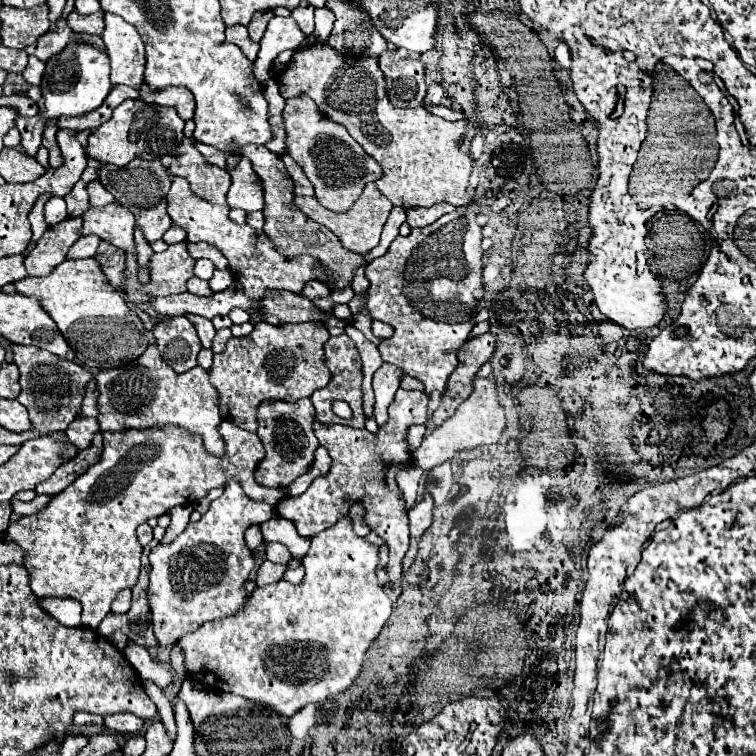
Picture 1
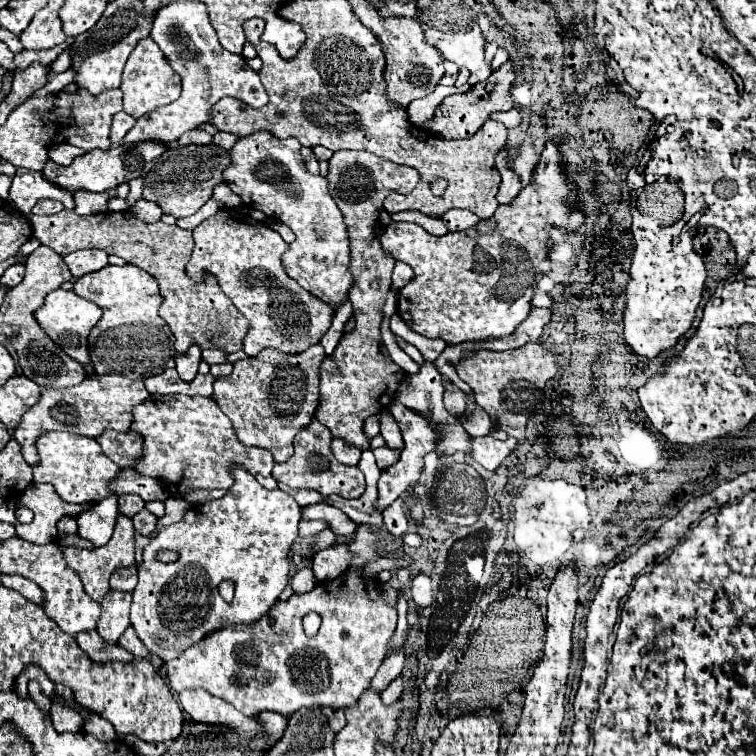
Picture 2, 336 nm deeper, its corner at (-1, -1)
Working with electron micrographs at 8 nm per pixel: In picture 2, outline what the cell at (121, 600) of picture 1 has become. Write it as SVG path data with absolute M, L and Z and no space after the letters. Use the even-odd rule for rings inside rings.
M136 566L114 570L114 574L110 576L110 588L122 590L122 592L132 592L136 588L136 582L138 582L138 574L136 572L138 572Z

